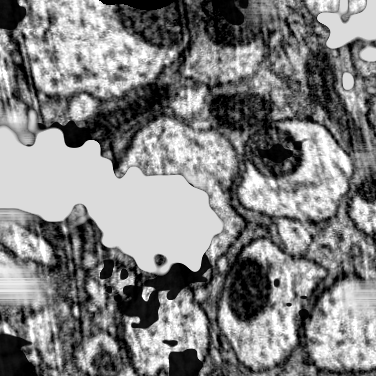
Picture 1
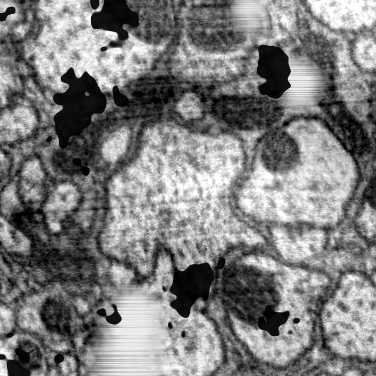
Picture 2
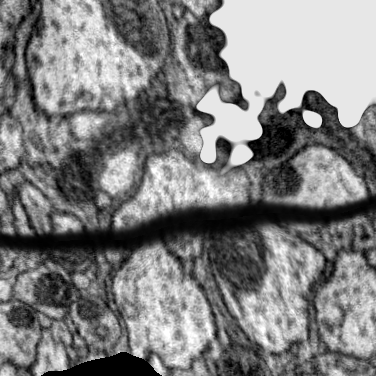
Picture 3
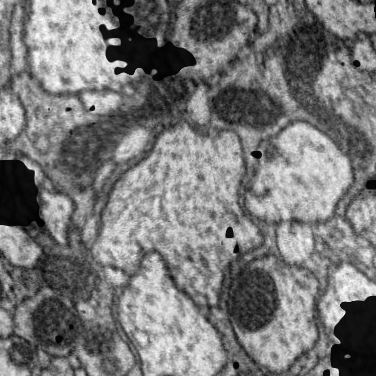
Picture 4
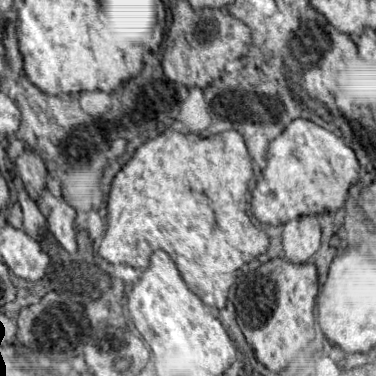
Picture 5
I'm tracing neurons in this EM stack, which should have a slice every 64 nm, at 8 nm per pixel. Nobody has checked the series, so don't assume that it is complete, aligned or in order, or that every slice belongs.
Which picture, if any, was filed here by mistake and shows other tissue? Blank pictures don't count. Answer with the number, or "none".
none

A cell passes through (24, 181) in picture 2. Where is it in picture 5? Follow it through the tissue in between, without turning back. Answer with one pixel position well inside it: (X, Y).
(31, 168)

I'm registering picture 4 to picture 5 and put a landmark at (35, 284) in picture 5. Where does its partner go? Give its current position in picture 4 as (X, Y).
(28, 275)

